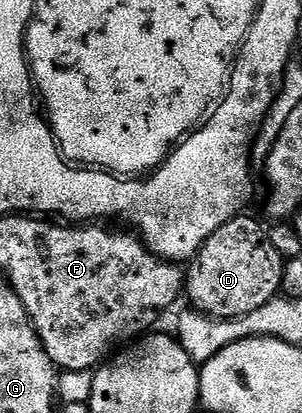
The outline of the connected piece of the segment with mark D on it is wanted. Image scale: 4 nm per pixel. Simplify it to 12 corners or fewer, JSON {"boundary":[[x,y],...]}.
{"boundary":[[241,215],[191,258],[186,301],[232,321],[273,301],[285,258]]}

